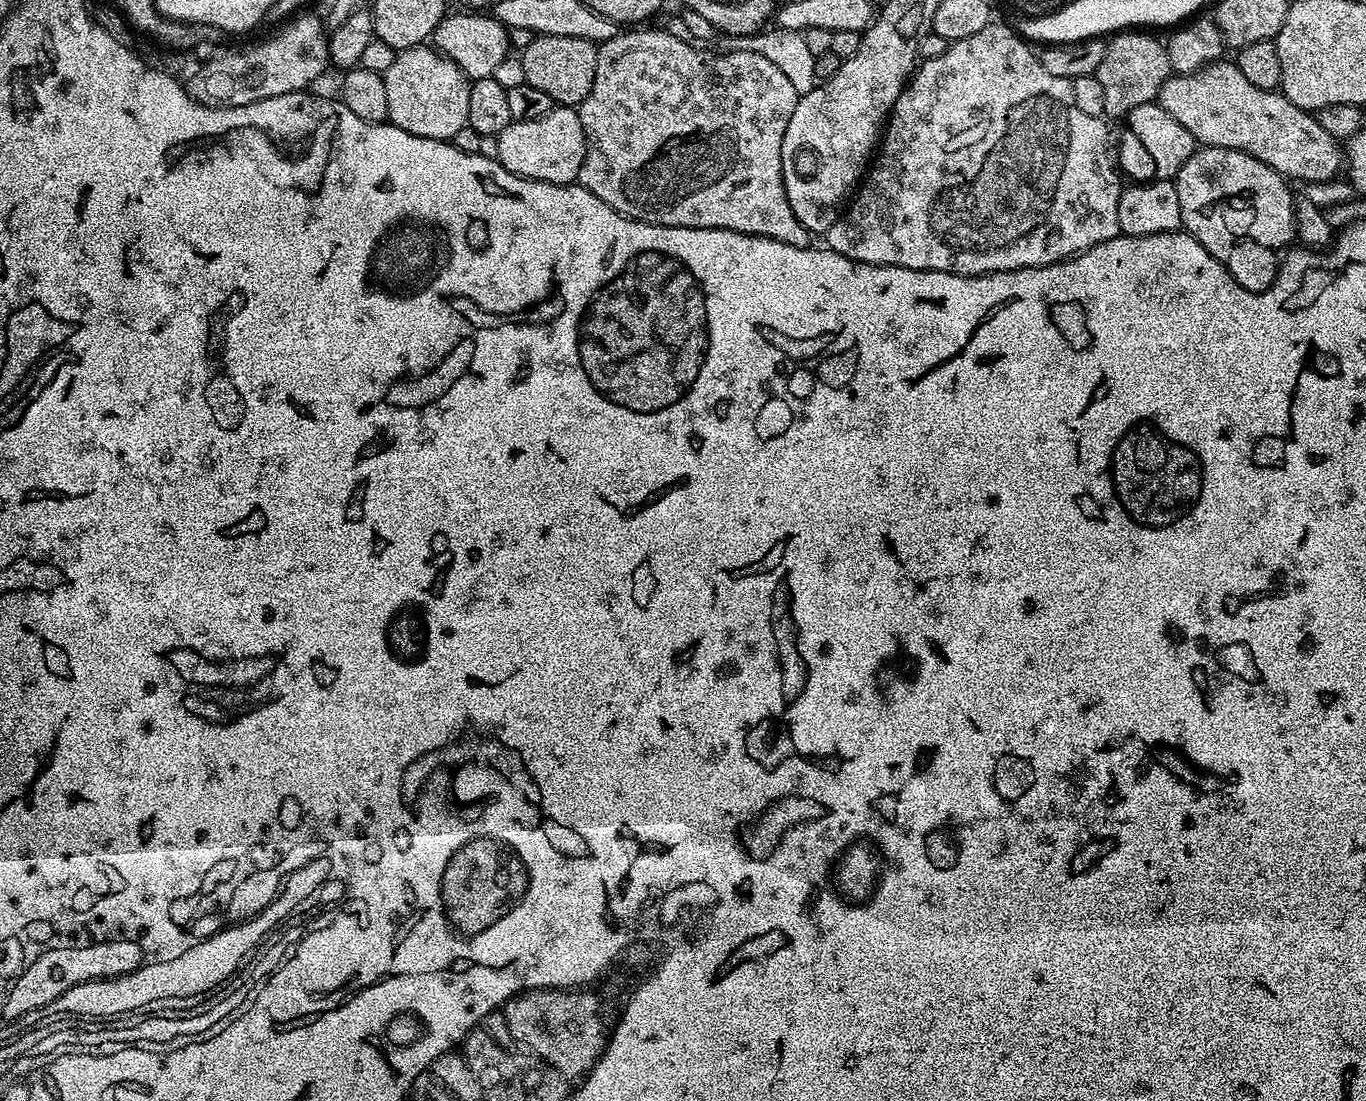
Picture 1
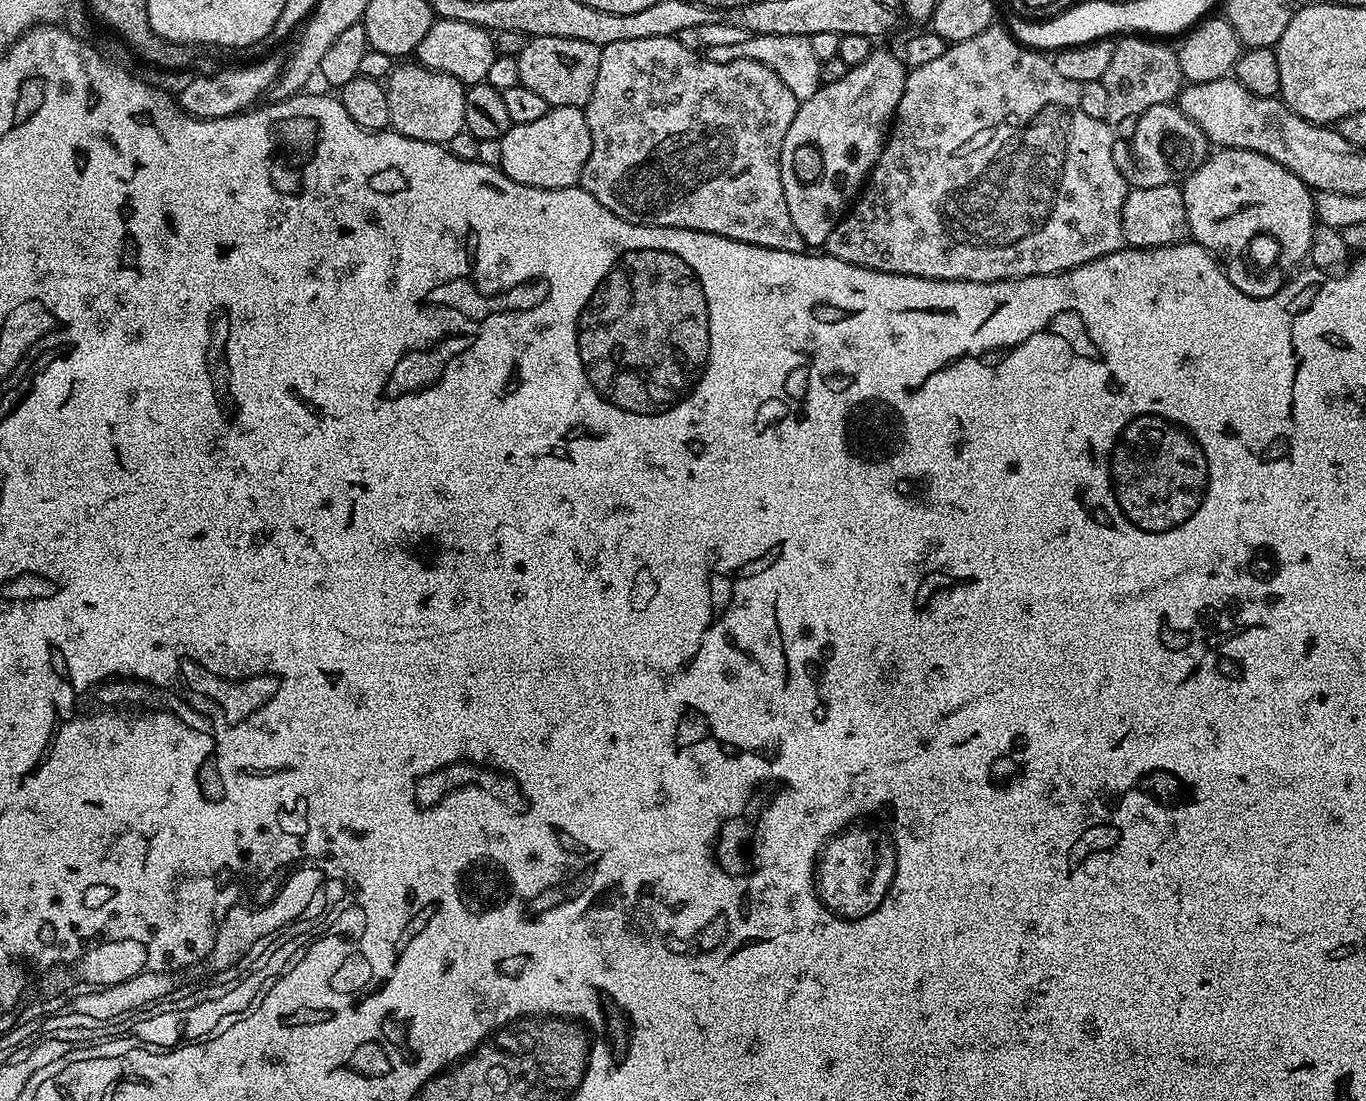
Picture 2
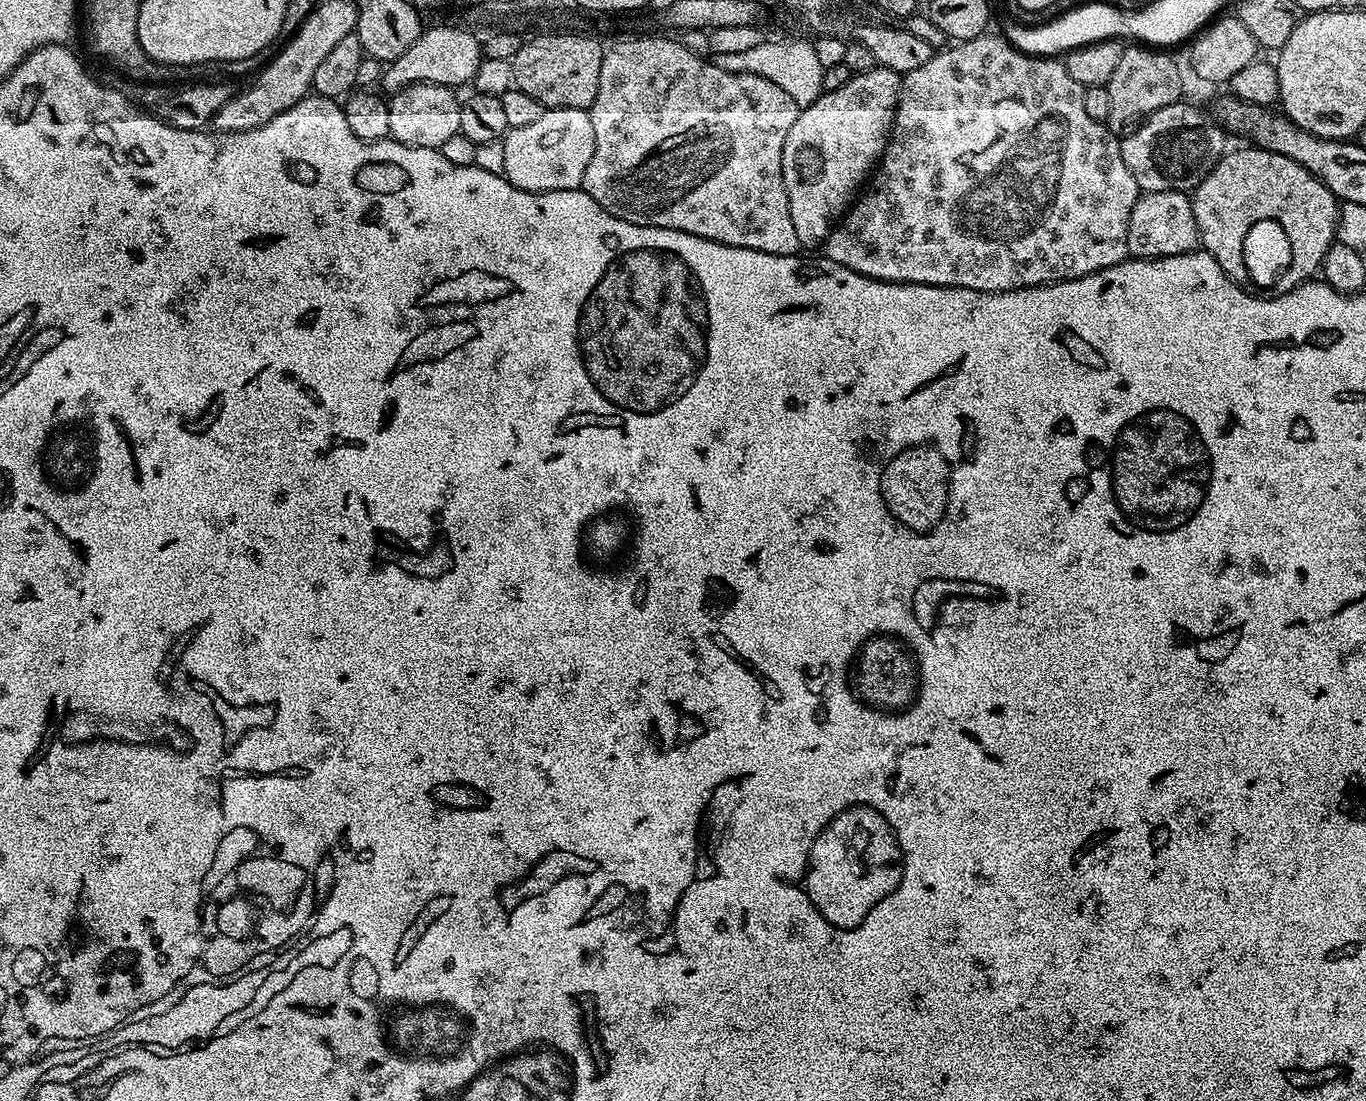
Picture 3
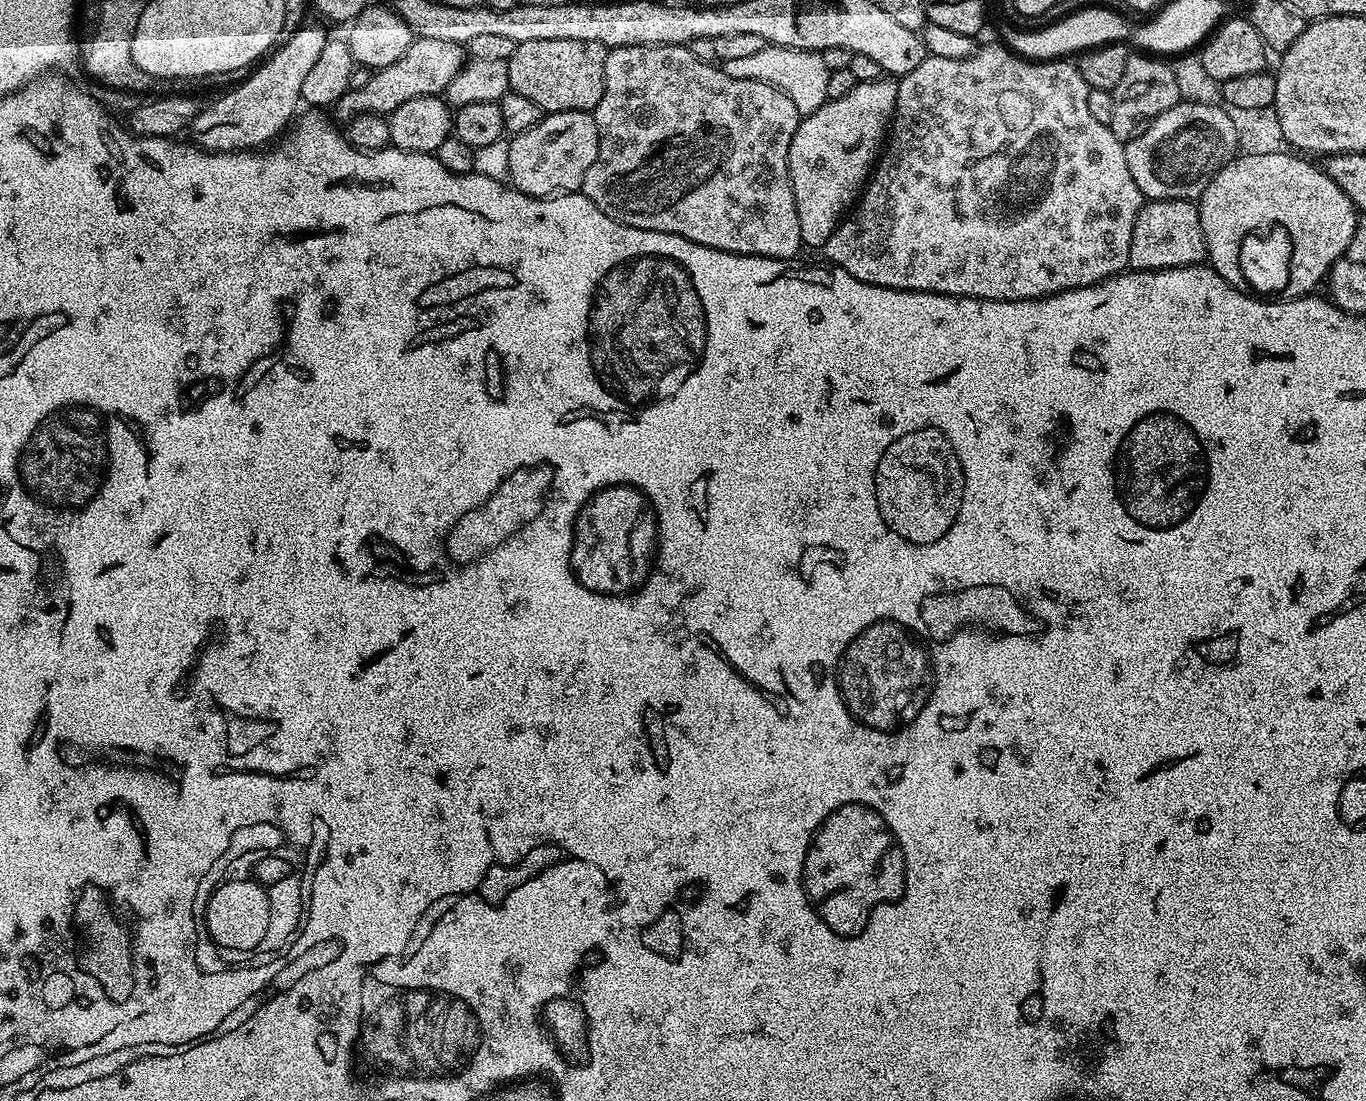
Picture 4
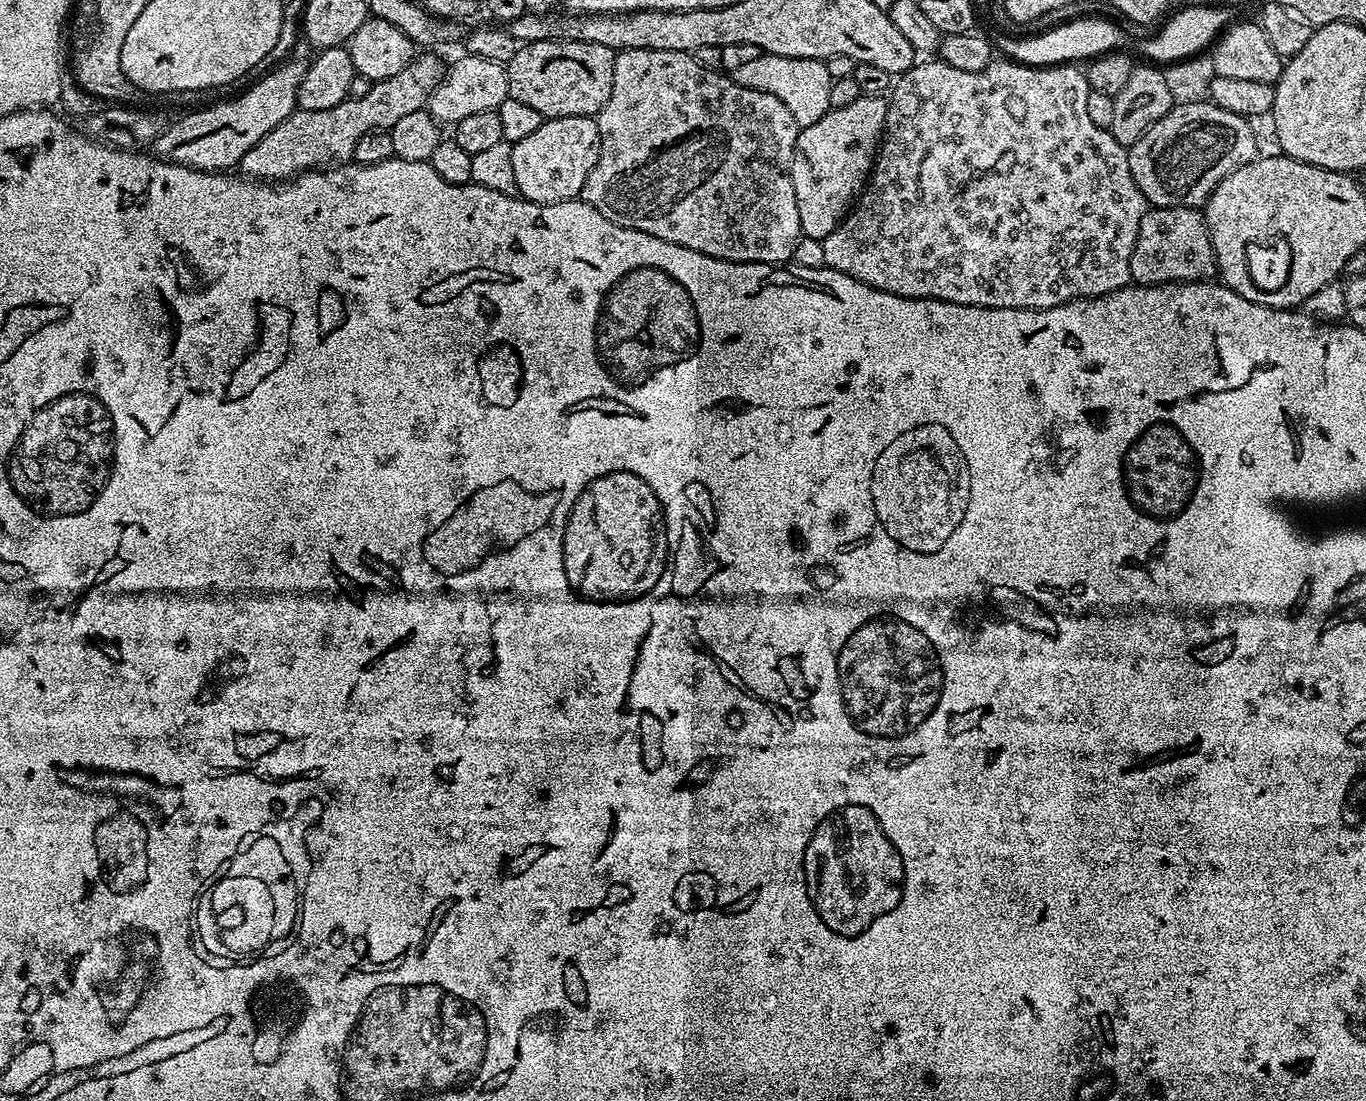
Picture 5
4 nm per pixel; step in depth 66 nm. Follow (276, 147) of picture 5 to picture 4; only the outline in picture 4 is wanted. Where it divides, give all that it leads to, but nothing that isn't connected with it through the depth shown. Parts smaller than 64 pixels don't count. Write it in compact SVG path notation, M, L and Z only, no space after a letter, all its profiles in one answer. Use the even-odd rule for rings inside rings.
M439 38L413 39L410 50L398 58L398 62L390 62L390 66L377 68L372 73L370 82L362 90L348 91L334 106L335 119L348 122L361 112L390 114L402 106L402 102L410 102L410 98L419 96L440 96L447 93L450 82L464 69L466 52L454 42L444 42Z

